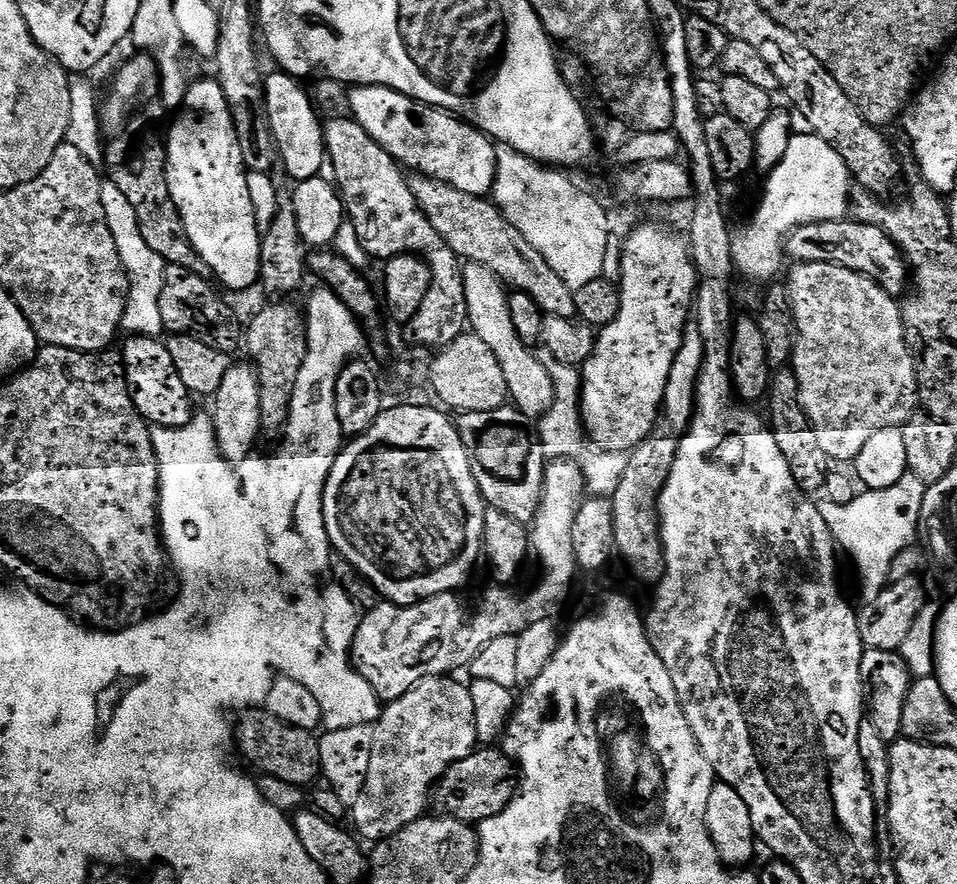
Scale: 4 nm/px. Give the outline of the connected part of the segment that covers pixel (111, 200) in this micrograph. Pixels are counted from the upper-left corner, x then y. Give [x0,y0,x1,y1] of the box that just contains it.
[102,182,165,337]

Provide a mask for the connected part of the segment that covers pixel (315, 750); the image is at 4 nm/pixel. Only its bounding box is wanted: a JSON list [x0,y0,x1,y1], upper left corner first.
[234,710,322,786]

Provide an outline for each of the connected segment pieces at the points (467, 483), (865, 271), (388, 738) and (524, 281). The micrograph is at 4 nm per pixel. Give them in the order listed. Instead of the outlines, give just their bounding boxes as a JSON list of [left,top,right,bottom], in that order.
[[324,404,486,604],[782,218,910,298],[350,675,477,842],[410,175,576,318]]

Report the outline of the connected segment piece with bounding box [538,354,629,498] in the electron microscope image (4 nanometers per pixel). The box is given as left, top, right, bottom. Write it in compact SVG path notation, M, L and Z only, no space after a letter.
M547 354L541 355L540 361L546 368L546 374L550 374L550 382L554 384L554 402L550 410L546 410L546 414L538 421L538 435L545 453L552 458L573 460L582 470L584 486L589 497L612 497L618 490L618 482L622 482L622 473L626 471L629 453L603 451L588 439L584 431L584 421L580 418L581 369L566 366L566 362L558 362L558 358Z

